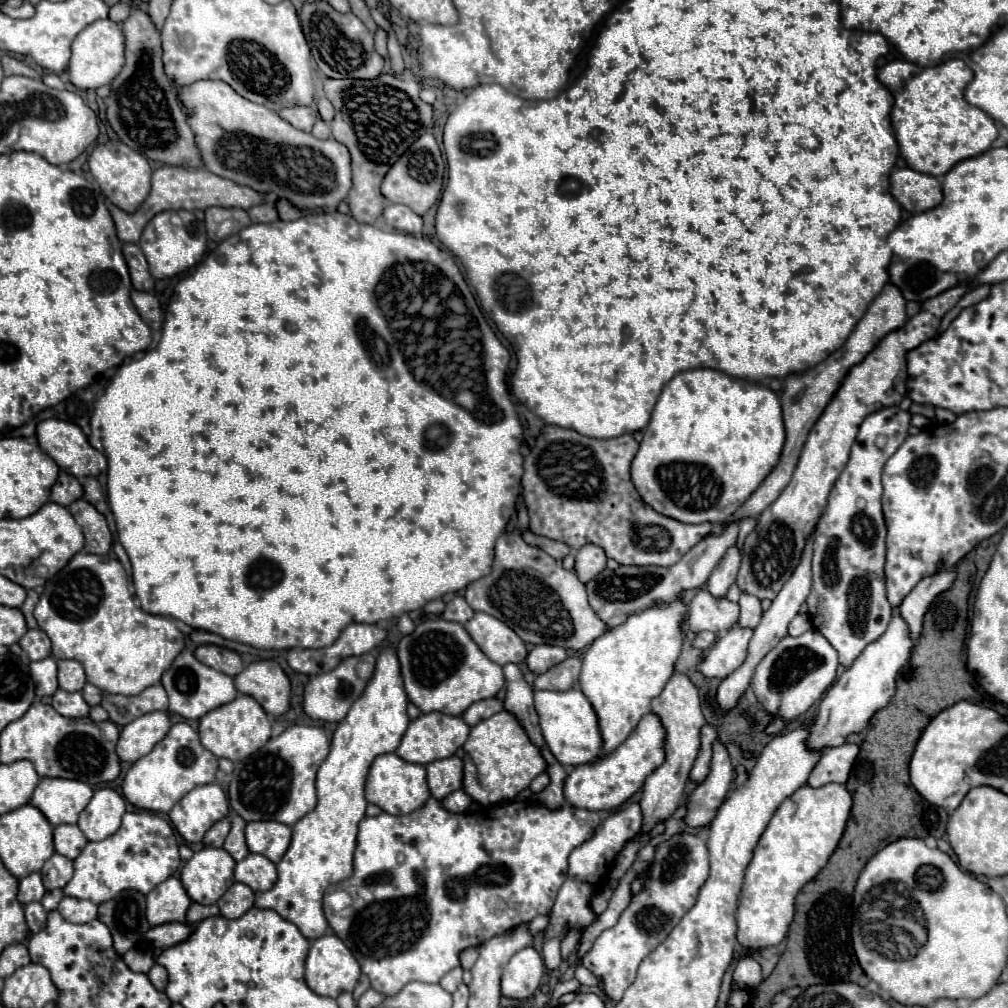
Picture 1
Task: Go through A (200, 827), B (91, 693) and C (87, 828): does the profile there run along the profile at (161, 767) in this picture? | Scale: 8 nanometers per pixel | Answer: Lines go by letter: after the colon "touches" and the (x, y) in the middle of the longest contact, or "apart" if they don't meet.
A: touches (188, 792)
B: apart
C: touches (123, 795)

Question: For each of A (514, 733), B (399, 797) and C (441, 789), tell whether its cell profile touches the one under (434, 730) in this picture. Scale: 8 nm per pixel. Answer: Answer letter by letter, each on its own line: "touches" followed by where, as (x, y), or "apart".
A: touches (467, 737)
B: touches (409, 761)
C: touches (439, 759)

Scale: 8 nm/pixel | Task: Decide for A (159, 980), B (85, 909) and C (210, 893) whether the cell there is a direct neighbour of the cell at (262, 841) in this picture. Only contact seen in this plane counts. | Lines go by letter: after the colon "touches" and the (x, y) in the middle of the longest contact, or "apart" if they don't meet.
A: apart
B: apart
C: apart

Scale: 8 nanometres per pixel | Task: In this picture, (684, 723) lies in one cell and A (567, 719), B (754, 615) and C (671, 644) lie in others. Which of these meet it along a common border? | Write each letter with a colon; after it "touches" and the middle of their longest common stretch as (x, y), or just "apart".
A: apart
B: apart
C: touches (661, 691)

